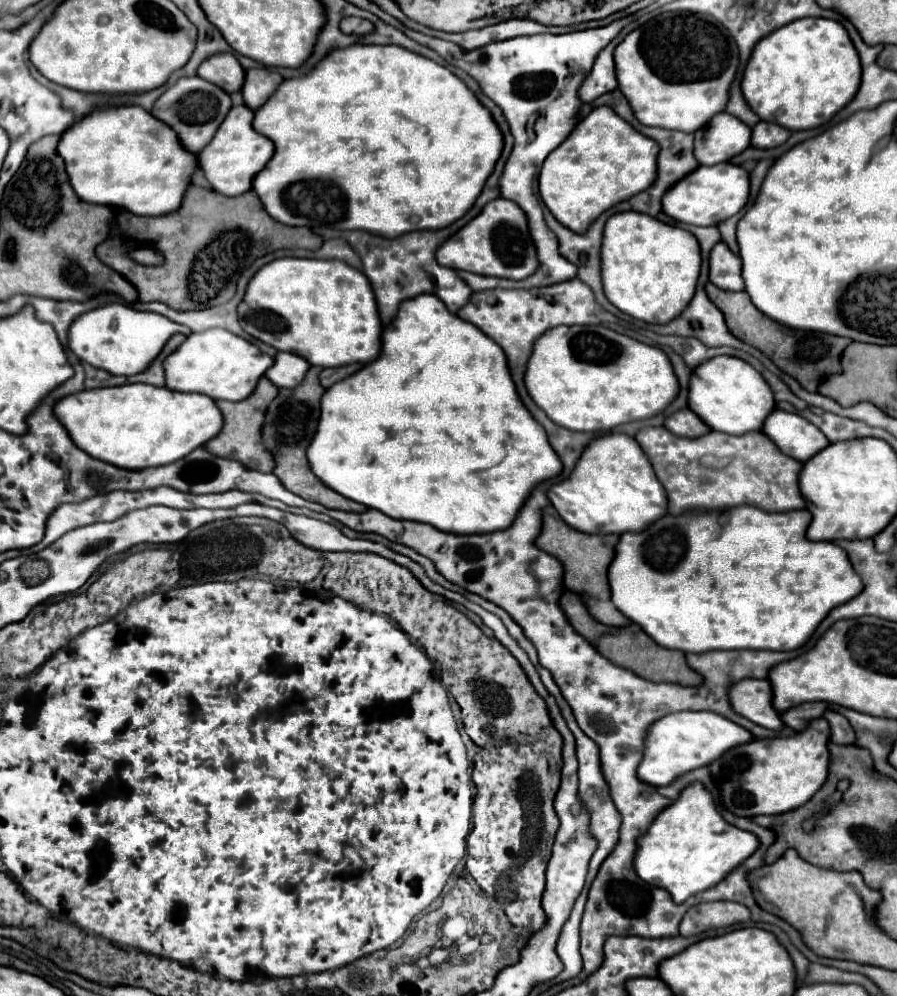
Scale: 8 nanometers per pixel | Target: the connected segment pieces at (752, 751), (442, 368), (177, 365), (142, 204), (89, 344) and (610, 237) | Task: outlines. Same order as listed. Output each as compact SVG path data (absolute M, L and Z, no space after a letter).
M818 718L810 730L790 738L756 738L754 742L734 746L718 762L710 764L714 782L722 792L722 804L736 816L784 814L804 806L826 782L830 764L830 724Z
M420 294L418 298L412 298L410 302L402 302L394 322L384 328L382 332L382 354L368 366L364 366L354 376L348 376L346 380L330 386L322 396L322 408L320 408L320 422L318 422L318 434L314 436L314 442L308 448L308 462L314 468L314 474L332 490L338 494L360 502L368 508L376 508L380 512L386 512L394 520L412 520L412 522L424 522L430 524L442 532L450 534L490 534L494 530L506 530L512 526L514 518L518 516L518 510L524 506L532 490L554 476L562 472L562 462L554 448L548 442L546 430L532 418L532 414L524 408L516 386L512 382L506 354L498 348L496 342L486 338L478 328L470 326L468 322L462 322L458 316L450 314L434 294Z
M212 328L200 334L190 334L186 342L164 360L166 388L176 392L200 392L214 400L240 402L248 398L264 372L274 364L274 358L260 352L252 342L222 330Z
M140 106L88 114L86 120L62 132L58 154L66 162L70 184L80 200L124 208L138 216L176 212L192 184L192 174L198 170L198 156L180 144L178 134L170 126L158 122L158 118Z
M106 304L82 314L82 318L72 322L70 350L82 362L108 370L110 374L134 376L144 372L152 364L152 360L162 352L162 348L174 334L190 334L190 328L184 328L162 314L138 312L122 304Z
M640 212L614 214L606 222L602 240L602 284L606 298L622 312L648 324L666 324L678 318L694 298L700 276L700 244L678 228Z

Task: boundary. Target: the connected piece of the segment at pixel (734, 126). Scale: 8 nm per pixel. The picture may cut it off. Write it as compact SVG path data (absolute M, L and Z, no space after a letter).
M722 112L716 114L706 128L696 132L694 156L702 166L728 162L750 146L750 138L752 130L742 120Z

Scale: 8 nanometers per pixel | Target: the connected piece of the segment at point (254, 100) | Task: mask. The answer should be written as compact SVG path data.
M252 68L246 72L246 82L242 86L242 96L246 106L256 112L282 84L282 76L272 68Z

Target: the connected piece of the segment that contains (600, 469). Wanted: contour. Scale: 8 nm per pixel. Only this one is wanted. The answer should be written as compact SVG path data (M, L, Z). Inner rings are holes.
M618 432L590 442L570 478L554 484L548 498L560 518L584 534L622 536L626 532L644 532L668 514L666 490L662 490L646 454L634 438Z

